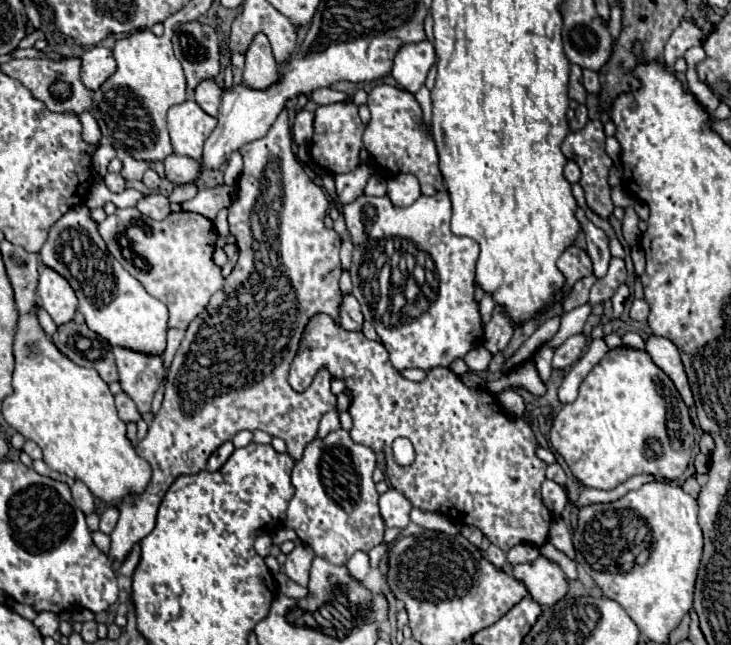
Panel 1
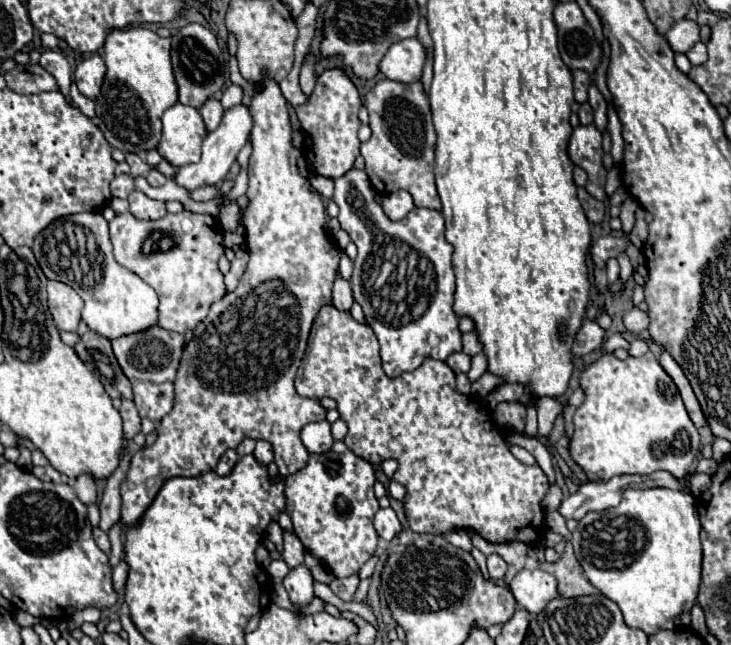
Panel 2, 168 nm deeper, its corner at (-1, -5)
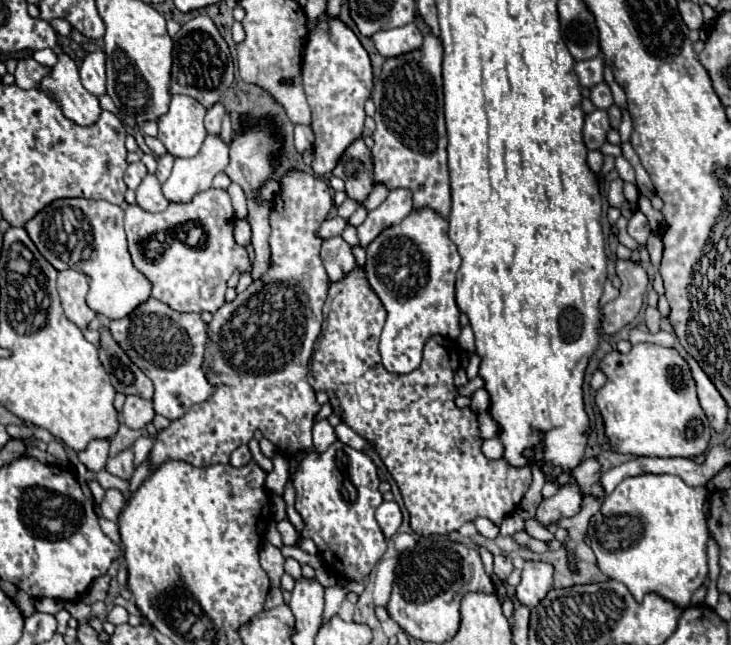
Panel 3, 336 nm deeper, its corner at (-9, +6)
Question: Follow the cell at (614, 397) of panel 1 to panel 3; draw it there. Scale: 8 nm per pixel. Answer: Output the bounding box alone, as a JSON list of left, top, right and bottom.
[597,344,709,458]

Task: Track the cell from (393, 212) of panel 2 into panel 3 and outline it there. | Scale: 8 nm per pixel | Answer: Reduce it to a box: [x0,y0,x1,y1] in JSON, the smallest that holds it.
[357,188,413,248]

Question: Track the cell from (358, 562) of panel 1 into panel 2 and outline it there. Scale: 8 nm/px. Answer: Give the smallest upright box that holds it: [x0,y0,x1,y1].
[329,573,359,601]

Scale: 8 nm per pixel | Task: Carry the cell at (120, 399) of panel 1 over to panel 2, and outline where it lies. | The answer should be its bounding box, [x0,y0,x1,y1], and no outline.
[119,399,141,441]

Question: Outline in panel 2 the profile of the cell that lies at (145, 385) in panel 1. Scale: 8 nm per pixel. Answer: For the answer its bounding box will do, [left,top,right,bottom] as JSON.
[113,325,183,421]

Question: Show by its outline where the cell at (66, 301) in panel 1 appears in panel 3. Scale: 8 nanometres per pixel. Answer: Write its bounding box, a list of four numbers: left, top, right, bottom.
[57,270,95,330]

